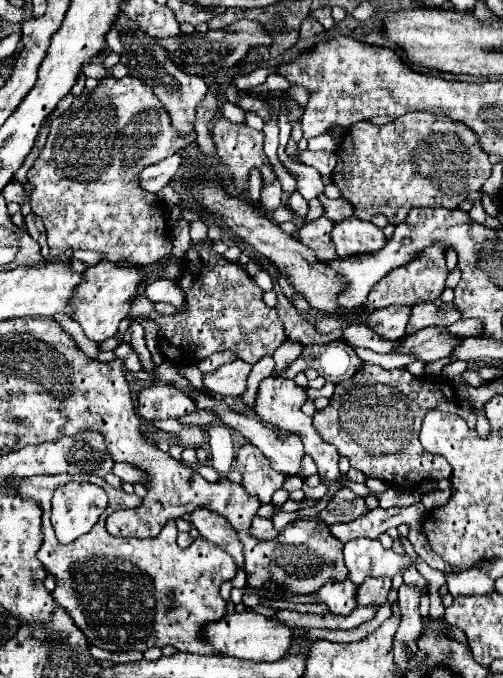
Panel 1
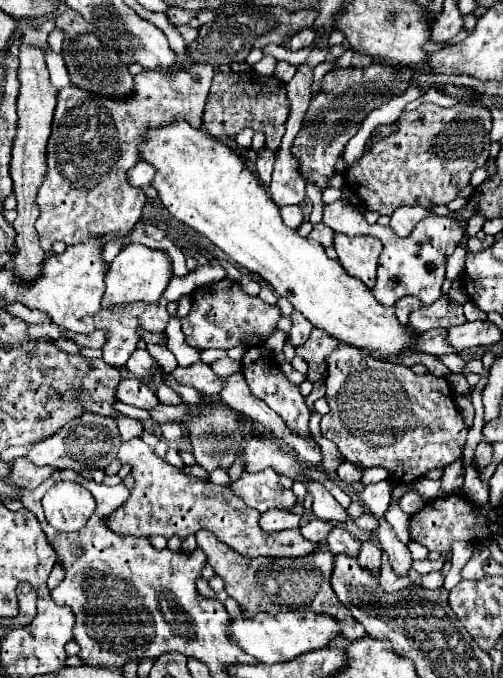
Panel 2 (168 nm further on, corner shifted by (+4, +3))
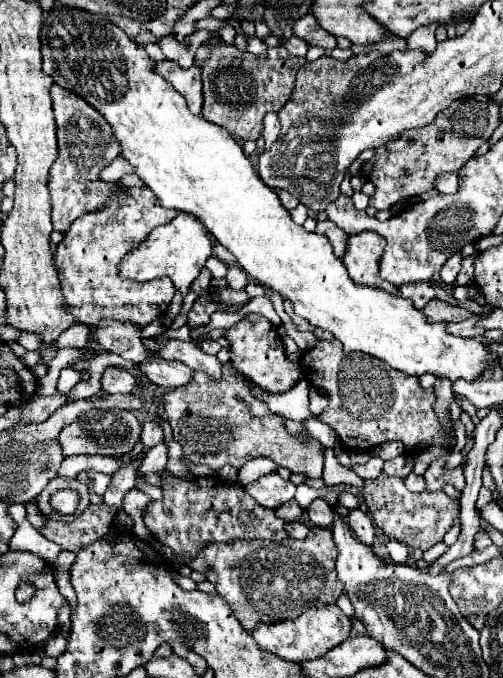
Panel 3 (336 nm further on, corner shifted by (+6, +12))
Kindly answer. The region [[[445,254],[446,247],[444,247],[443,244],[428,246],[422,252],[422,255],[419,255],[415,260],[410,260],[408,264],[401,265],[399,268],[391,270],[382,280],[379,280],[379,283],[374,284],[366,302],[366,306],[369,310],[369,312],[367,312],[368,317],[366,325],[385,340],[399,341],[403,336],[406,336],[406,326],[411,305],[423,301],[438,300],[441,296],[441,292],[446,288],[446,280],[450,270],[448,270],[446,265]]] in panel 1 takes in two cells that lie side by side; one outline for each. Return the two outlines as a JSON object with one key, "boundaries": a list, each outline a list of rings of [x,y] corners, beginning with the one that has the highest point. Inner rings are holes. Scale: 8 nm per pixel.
{"boundaries":[[[[443,244],[428,246],[415,260],[401,265],[388,272],[386,276],[374,284],[369,292],[366,306],[369,311],[388,308],[393,305],[411,305],[423,301],[438,300],[446,288],[448,270],[445,261],[446,247]]],[[[406,305],[375,309],[367,312],[366,325],[385,340],[399,341],[403,336],[406,336],[409,314],[410,307]]]]}

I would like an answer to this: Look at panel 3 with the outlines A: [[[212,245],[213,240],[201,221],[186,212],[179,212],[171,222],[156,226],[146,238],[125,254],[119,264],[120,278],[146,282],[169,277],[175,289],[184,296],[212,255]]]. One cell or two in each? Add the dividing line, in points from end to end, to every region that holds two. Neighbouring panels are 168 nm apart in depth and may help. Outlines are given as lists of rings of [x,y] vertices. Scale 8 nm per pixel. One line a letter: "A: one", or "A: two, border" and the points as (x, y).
A: one

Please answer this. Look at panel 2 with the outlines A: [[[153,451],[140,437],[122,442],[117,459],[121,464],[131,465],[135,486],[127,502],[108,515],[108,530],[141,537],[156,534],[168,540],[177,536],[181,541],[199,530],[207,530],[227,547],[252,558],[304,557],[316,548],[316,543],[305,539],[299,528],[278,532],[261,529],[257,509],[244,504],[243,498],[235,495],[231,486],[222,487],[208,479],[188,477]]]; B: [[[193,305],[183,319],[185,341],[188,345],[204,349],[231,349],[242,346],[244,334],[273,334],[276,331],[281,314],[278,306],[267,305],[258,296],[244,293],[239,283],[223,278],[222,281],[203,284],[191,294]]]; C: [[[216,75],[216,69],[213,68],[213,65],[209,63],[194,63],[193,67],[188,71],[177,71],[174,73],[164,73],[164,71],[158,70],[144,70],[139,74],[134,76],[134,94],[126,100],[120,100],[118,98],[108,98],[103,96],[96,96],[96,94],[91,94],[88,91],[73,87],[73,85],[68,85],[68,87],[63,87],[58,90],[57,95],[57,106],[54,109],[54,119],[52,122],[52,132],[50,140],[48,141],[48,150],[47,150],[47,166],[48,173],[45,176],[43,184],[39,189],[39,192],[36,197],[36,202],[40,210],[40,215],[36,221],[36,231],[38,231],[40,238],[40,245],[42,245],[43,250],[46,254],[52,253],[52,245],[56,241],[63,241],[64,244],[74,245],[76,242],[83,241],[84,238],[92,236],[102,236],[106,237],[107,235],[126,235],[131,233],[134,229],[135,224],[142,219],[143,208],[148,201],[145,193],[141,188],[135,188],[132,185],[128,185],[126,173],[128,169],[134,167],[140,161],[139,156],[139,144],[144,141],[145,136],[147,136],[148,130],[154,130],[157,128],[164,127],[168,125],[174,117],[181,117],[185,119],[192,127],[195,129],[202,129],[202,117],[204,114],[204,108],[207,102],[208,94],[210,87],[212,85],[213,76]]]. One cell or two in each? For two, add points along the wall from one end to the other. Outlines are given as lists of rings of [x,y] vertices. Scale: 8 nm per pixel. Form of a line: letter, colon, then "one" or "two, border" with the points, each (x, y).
A: one
B: one
C: one

